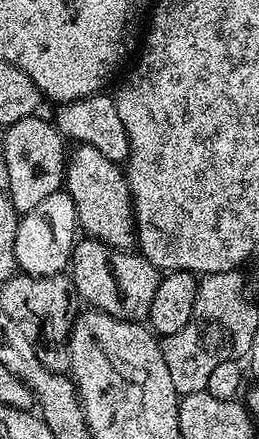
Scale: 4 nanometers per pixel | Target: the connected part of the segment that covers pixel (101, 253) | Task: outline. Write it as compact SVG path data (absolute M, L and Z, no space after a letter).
M84 237L72 251L70 278L75 294L79 298L81 295L91 310L138 323L148 318L150 301L154 301L154 292L158 290L162 272L139 253L119 251L102 241Z

